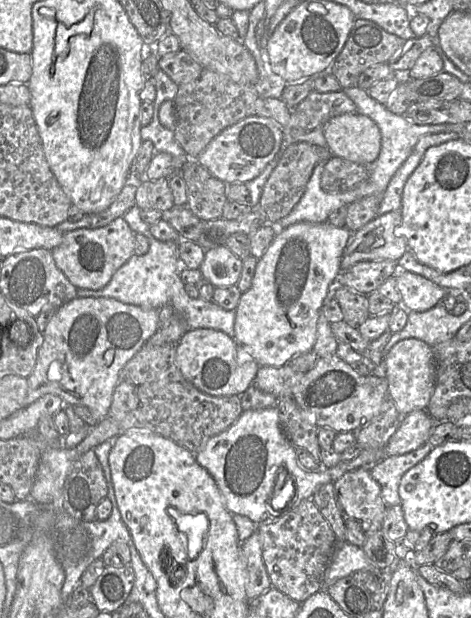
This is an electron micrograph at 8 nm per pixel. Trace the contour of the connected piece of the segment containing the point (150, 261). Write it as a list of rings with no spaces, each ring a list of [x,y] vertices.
[[[135,204],[123,218],[135,233],[141,233],[149,240],[149,250],[143,255],[132,255],[112,276],[110,282],[100,290],[77,288],[78,297],[108,297],[122,303],[140,306],[141,308],[160,309],[172,305],[176,314],[180,315],[188,329],[212,328],[225,332],[234,338],[235,310],[226,310],[213,300],[191,298],[187,295],[185,286],[180,278],[181,264],[178,256],[177,241],[159,241],[151,233],[150,226],[140,215],[141,209]]]

